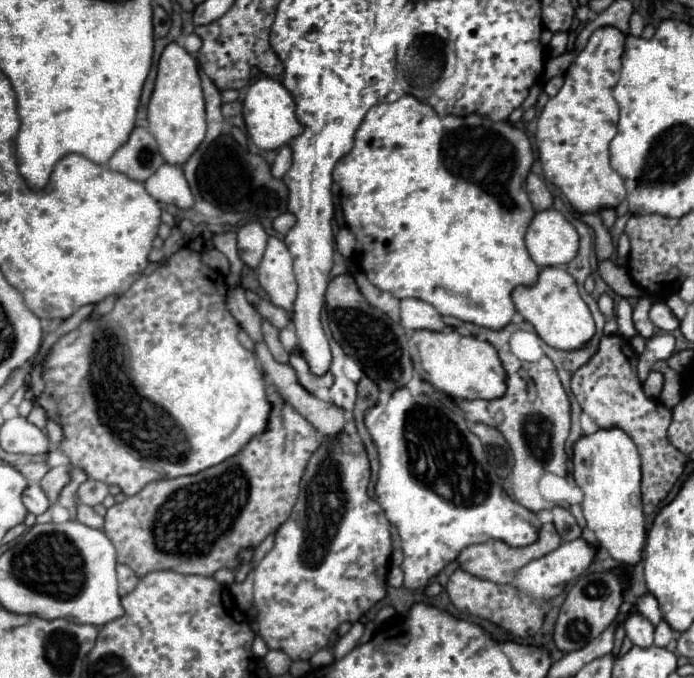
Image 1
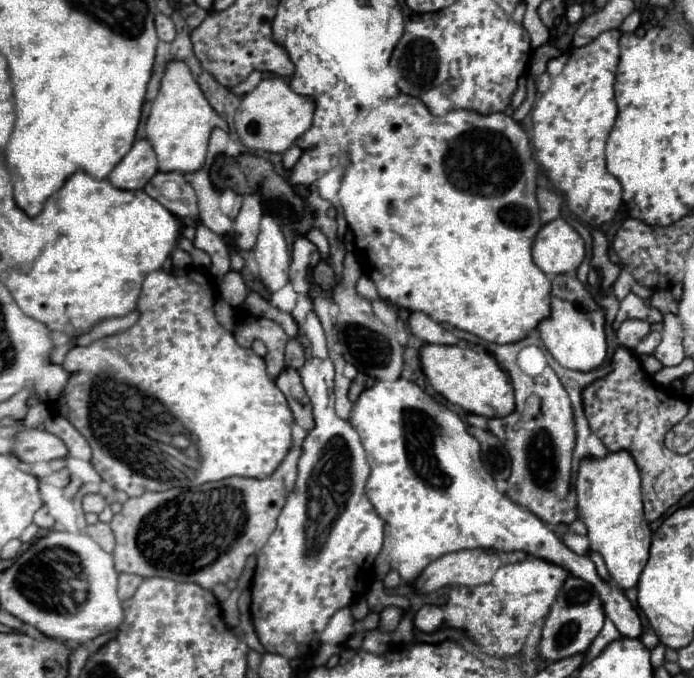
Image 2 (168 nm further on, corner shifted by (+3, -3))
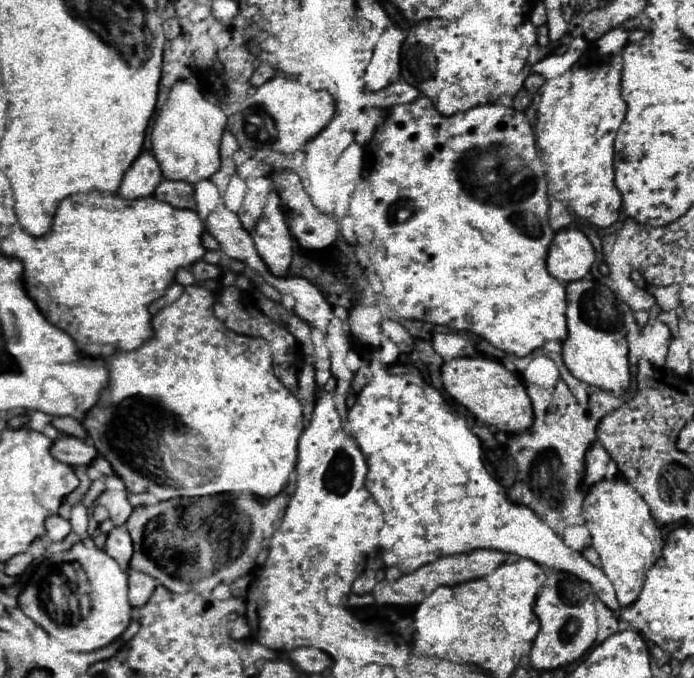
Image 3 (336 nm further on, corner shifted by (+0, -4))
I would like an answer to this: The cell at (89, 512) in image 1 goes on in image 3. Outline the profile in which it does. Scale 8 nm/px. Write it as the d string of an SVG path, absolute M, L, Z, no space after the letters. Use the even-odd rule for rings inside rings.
M112 527L112 531L106 535L104 551L106 551L112 559L116 559L120 565L126 565L130 553L132 553L128 533L126 533L122 527Z

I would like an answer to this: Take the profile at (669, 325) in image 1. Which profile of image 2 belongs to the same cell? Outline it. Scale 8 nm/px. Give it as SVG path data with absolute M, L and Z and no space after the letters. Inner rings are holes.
M629 292L629 294L621 300L621 308L619 308L619 312L617 312L617 318L615 318L613 328L617 328L617 326L619 326L623 320L627 320L627 318L639 318L639 320L645 320L645 322L649 322L649 324L657 324L657 322L663 320L663 316L661 316L659 310L647 306L647 302L645 302L643 298L639 298L637 294L633 294L633 292Z

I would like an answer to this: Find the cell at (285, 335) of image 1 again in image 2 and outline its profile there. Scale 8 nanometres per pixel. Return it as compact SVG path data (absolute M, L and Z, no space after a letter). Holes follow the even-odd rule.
M293 338L287 342L287 348L285 348L285 362L289 368L301 368L305 364L305 350L303 350L303 344Z

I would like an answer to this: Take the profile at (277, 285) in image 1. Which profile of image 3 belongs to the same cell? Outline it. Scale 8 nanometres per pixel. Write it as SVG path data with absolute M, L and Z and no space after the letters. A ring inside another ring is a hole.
M276 193L270 195L266 209L252 231L252 239L260 259L274 277L286 277L292 265L292 235L278 207Z

